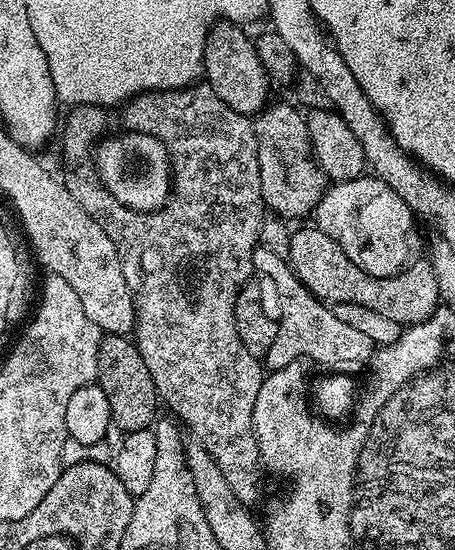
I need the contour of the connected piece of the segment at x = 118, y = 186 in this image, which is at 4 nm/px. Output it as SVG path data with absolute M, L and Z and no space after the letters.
M125 130L123 134L109 134L101 139L95 148L94 166L101 182L122 205L135 211L157 211L159 207L163 207L167 203L168 197L172 193L172 162L168 159L168 150L162 145L162 141L158 141L153 135L129 130Z

